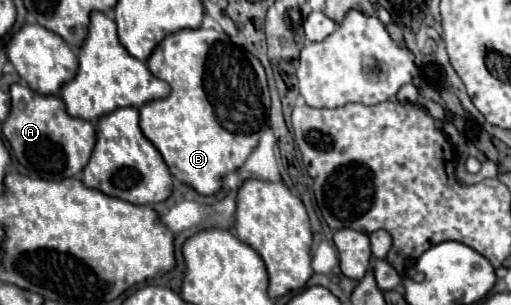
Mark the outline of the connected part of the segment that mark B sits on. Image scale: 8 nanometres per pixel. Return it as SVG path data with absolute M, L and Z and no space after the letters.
M179 30L169 34L147 60L149 70L159 78L171 84L171 94L163 100L147 102L139 108L141 130L161 152L169 172L189 184L199 194L217 194L223 186L225 174L241 168L259 144L261 132L267 126L267 112L271 108L271 96L267 86L259 84L257 74L253 72L245 50L235 46L225 32L217 30Z

